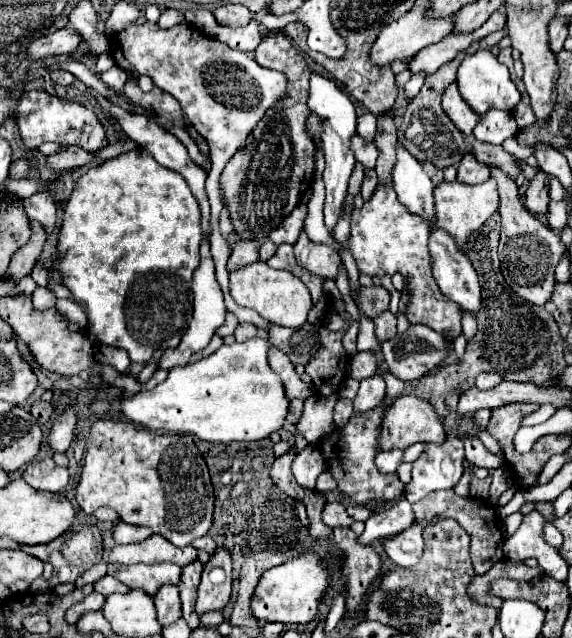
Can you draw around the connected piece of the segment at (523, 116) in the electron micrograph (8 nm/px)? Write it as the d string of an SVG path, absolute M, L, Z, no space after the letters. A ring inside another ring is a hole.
M514 78L514 84L518 86L518 90L520 90L520 94L522 94L522 102L516 104L516 110L514 110L512 114L514 114L514 118L516 118L518 128L522 130L522 128L534 124L534 122L536 122L536 116L534 116L534 112L532 112L532 108L530 108L528 94L526 94L526 90L524 90L524 82L522 82L520 78Z

